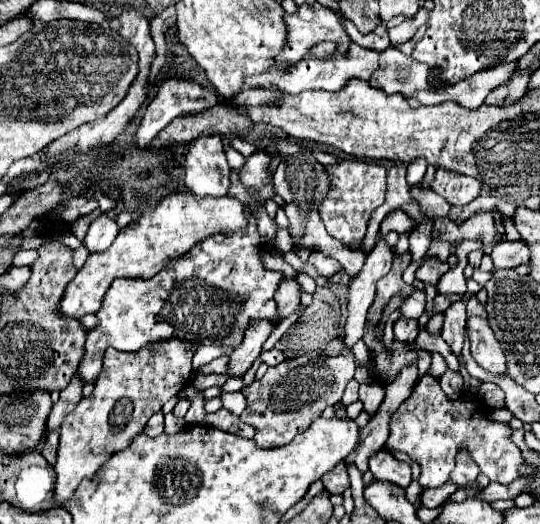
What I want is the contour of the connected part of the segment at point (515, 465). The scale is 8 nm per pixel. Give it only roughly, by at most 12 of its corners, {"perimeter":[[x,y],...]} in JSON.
{"perimeter":[[425,374],[391,416],[385,448],[441,486],[459,446],[489,480],[519,478],[509,424],[449,402]]}

